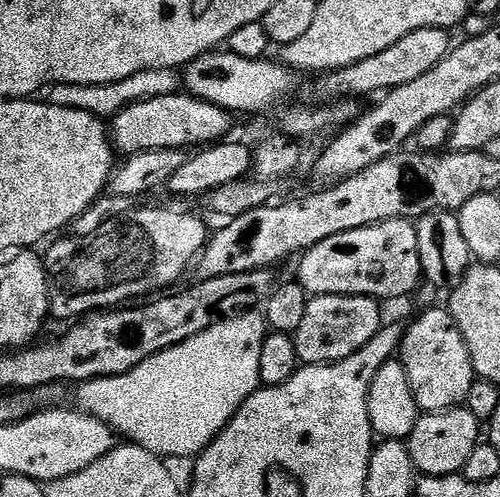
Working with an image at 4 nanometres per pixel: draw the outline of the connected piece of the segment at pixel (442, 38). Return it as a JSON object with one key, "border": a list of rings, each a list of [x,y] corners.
{"border":[[[424,27],[420,31],[412,31],[412,35],[404,35],[404,39],[400,39],[400,43],[396,43],[393,47],[388,47],[388,51],[380,51],[380,55],[372,55],[369,59],[364,59],[355,65],[349,65],[343,69],[336,69],[332,73],[327,73],[314,85],[315,93],[324,101],[324,103],[338,103],[343,99],[354,99],[350,97],[366,97],[369,93],[385,94],[396,87],[404,87],[404,83],[412,83],[416,79],[420,79],[420,75],[432,71],[432,67],[436,67],[436,63],[440,63],[440,59],[444,59],[444,55],[448,55],[452,48],[451,34],[444,29],[436,27]]]}

